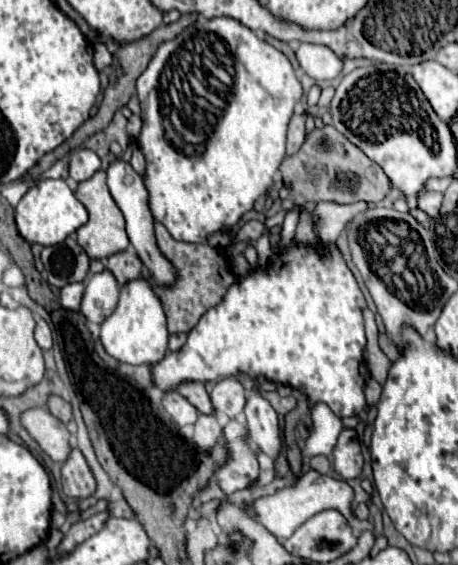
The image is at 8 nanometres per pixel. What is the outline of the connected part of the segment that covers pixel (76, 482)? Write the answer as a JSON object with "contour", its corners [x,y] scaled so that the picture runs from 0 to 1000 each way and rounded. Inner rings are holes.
{"contour":[[[159,791],[151,812],[133,827],[138,837],[138,869],[159,883],[190,883],[207,869],[207,848],[199,830],[168,791]]]}

